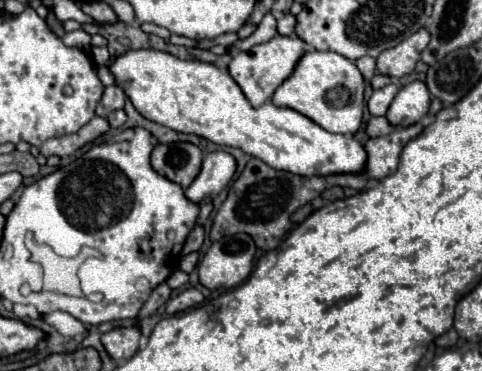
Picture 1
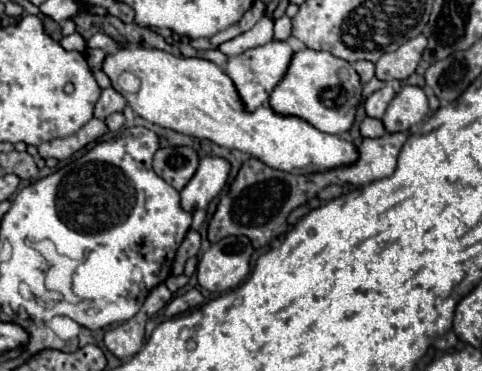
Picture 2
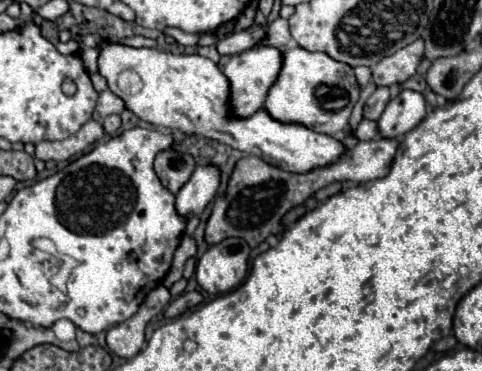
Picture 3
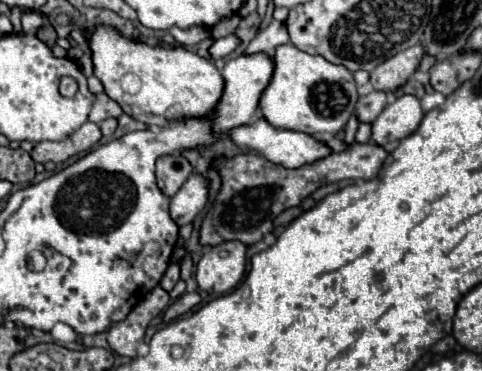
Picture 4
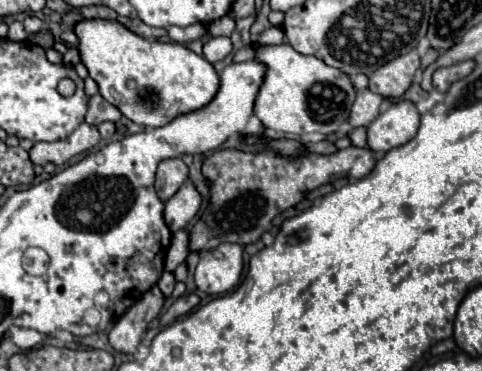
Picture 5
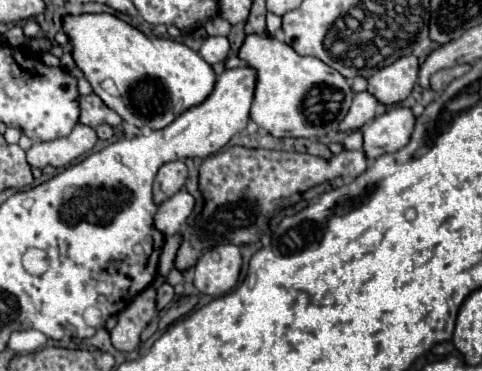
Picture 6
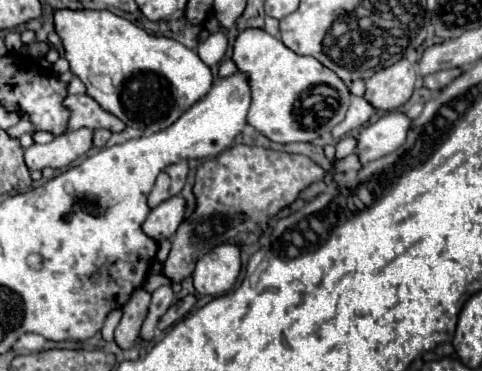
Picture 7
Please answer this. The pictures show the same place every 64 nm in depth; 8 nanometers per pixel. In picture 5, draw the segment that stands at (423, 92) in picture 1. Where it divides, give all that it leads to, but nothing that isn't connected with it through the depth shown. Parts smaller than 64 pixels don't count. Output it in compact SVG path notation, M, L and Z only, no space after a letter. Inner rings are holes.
M396 102L384 114L380 114L370 126L368 132L368 148L382 156L392 148L404 146L412 136L416 136L416 128L420 124L420 114L412 102Z

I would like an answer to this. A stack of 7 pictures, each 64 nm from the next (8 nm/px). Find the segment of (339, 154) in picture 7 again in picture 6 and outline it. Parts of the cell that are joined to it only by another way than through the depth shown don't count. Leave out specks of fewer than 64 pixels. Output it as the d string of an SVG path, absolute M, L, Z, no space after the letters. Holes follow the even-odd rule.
M360 130L350 132L350 134L342 140L342 146L344 146L344 150L360 150L360 148L362 148L362 132L360 132Z

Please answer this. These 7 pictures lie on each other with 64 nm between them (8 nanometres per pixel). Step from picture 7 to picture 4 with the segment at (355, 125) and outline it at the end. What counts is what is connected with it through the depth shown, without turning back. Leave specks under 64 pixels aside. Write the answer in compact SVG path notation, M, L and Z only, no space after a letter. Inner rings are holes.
M370 92L368 96L360 96L356 102L356 118L358 122L372 124L378 114L386 106L386 94L384 92Z

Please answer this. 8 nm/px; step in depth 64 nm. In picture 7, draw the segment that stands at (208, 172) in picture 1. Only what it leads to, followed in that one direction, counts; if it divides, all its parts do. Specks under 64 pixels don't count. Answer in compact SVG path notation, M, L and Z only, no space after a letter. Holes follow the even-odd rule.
M174 196L172 200L166 200L164 204L150 210L148 218L142 224L142 230L152 240L168 240L180 222L184 220L184 200L180 196Z

